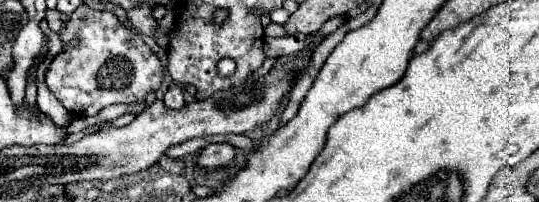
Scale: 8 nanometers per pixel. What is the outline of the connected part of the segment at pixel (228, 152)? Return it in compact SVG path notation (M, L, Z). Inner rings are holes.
M210 143L198 155L198 165L206 169L226 167L236 155L236 147L230 143Z

